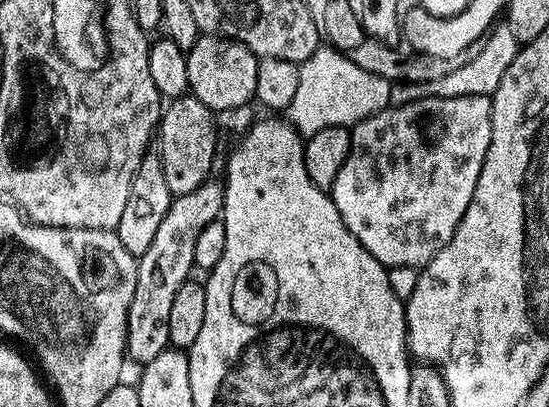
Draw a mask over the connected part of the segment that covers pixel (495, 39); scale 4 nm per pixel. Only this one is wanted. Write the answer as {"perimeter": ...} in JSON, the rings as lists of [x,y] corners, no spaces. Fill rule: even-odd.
{"perimeter":[[[498,22],[492,26],[481,43],[482,48],[466,63],[455,65],[448,76],[440,77],[436,81],[408,82],[395,81],[390,87],[390,105],[403,106],[426,98],[447,98],[448,96],[464,95],[493,95],[500,81],[503,80],[508,66],[512,64],[520,49],[518,37],[512,32],[507,22]]]}

